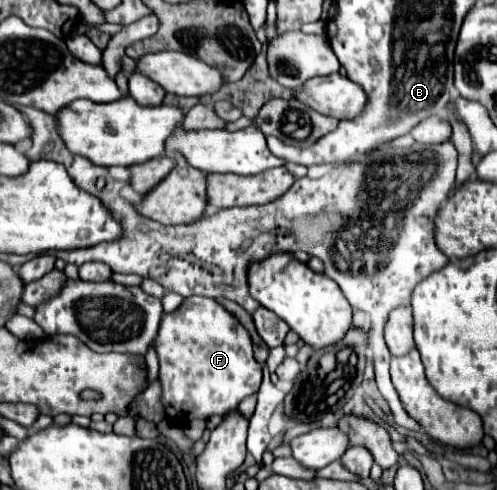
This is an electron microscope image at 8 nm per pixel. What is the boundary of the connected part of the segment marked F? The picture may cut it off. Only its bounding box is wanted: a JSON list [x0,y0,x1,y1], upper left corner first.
[153,297,261,427]

